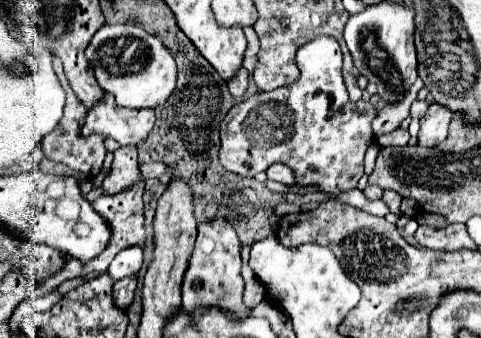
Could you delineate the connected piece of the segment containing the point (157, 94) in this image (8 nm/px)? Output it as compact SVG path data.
M101 26L91 38L85 56L95 70L99 86L113 94L123 108L157 108L171 96L177 80L175 60L157 36L147 34L141 26Z

